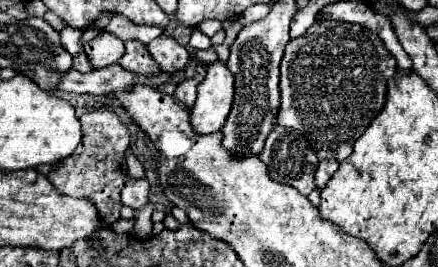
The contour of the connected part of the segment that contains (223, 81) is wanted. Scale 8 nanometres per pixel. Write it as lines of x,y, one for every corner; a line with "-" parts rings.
215,61
197,87
197,101
191,109
191,127
199,135
221,131
233,103
233,75
225,63

